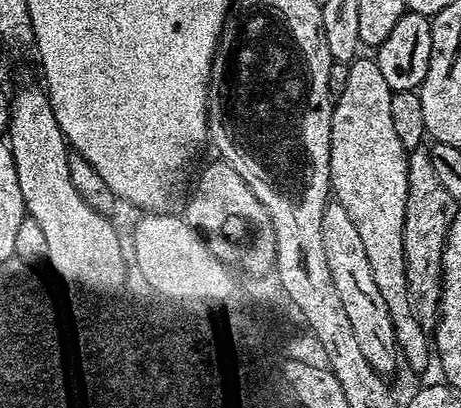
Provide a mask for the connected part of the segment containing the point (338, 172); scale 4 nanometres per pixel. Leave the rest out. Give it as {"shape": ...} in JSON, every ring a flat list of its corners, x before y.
{"shape":[[358,58,349,64,347,86,335,99,331,118,331,174,329,187,342,204,367,252,371,275,393,323,400,355,413,368,431,364,431,340,413,315,407,298,407,270,403,262,403,218,407,210,409,152,391,123,393,93,376,59]]}

